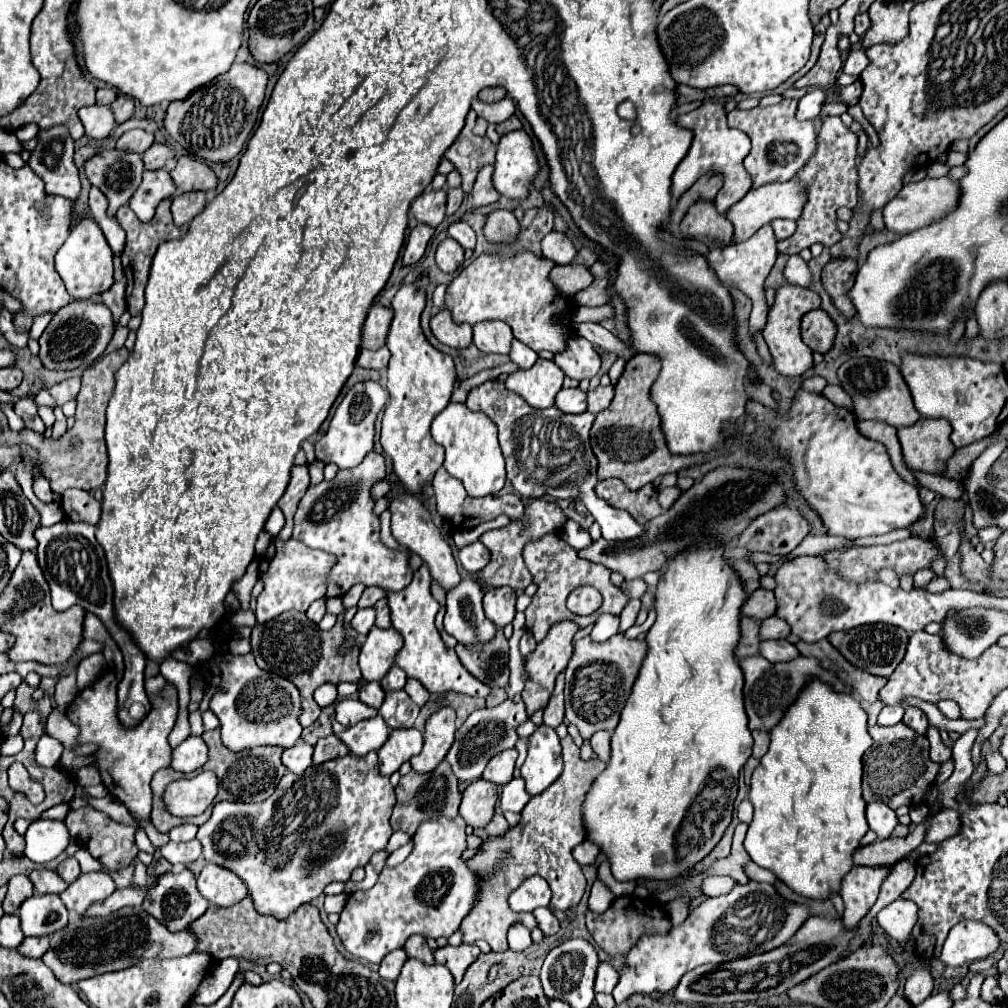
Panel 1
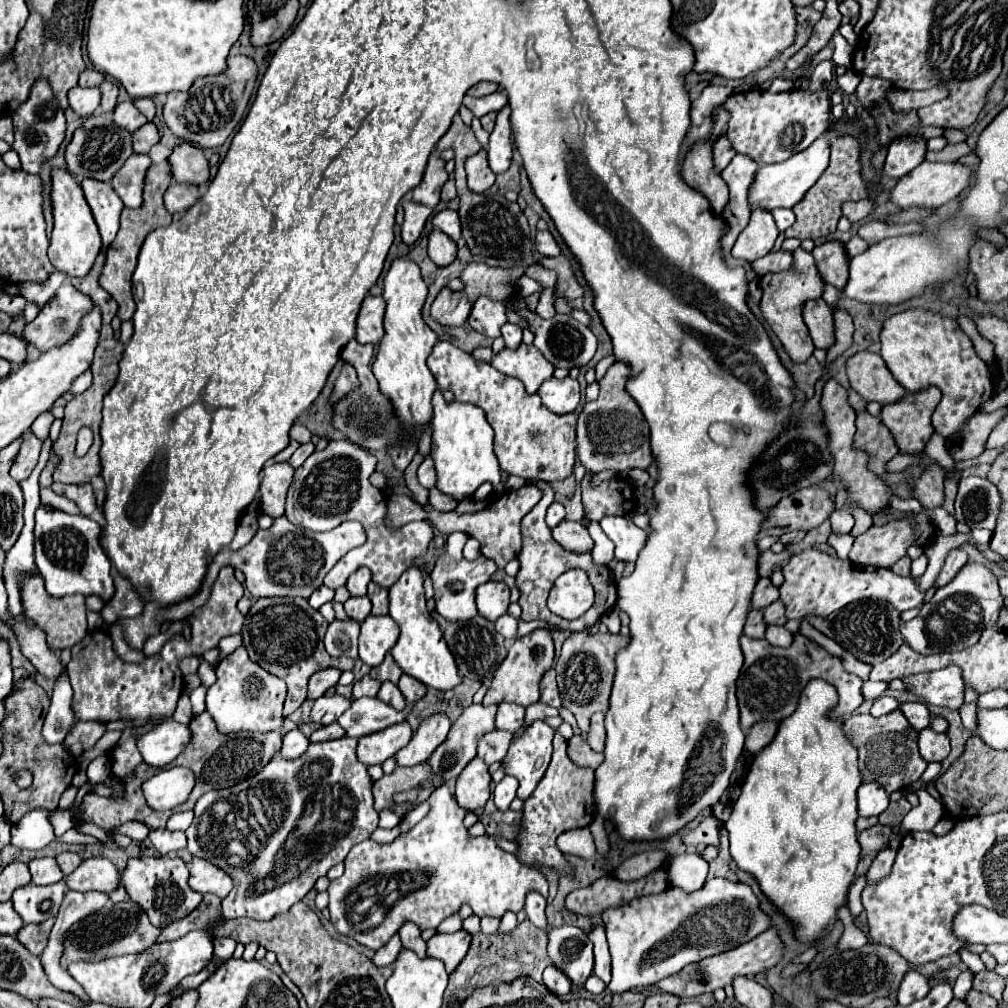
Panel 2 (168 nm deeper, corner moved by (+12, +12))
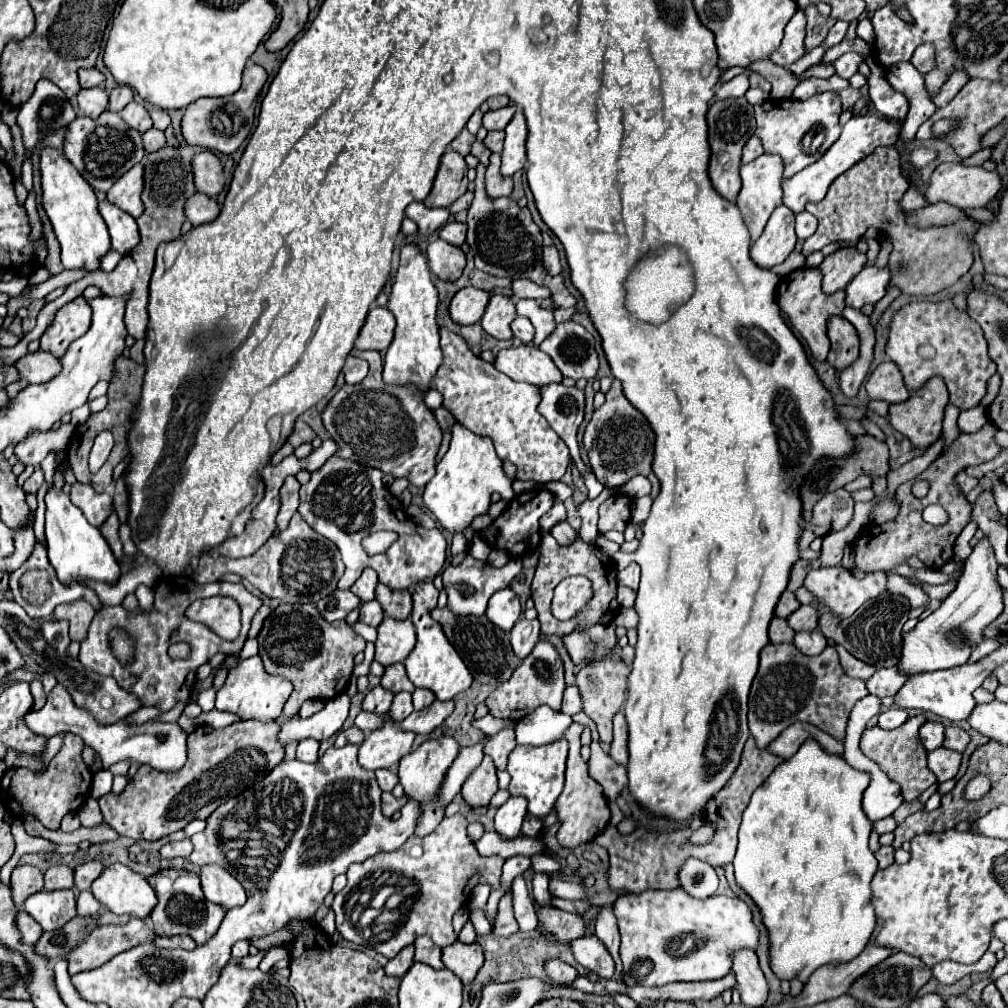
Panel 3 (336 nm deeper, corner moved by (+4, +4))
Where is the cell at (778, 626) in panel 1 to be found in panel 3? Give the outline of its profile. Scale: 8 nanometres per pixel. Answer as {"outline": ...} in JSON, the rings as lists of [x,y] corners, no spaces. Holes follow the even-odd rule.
{"outline":[[[800,606],[800,610],[794,612],[788,622],[796,632],[812,632],[818,626],[818,610],[814,606]]]}

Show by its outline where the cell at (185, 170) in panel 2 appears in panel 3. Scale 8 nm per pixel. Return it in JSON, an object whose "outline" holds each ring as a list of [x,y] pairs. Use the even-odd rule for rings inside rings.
{"outline":[[[206,150],[206,152],[196,154],[192,164],[194,164],[196,190],[216,198],[224,190],[224,184],[226,184],[224,170],[222,170],[222,164],[220,164],[218,156],[214,152]]]}

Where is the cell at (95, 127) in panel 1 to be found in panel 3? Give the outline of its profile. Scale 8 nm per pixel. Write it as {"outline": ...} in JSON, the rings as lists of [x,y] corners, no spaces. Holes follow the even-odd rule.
{"outline":[[[104,88],[80,90],[76,100],[78,100],[80,112],[90,116],[90,118],[98,118],[108,108],[108,94],[106,94]]]}

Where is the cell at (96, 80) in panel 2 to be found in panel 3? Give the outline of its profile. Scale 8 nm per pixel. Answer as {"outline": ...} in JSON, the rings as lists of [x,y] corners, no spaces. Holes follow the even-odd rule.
{"outline":[[[82,68],[78,70],[78,78],[80,78],[82,88],[94,88],[94,86],[104,84],[104,74],[98,68]]]}

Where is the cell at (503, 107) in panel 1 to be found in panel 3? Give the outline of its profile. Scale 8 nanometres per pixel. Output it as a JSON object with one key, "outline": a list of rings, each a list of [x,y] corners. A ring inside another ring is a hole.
{"outline":[[[510,104],[510,106],[502,108],[502,110],[486,112],[484,114],[484,128],[486,130],[504,130],[506,124],[512,120],[514,112],[516,112],[516,106],[514,104]]]}

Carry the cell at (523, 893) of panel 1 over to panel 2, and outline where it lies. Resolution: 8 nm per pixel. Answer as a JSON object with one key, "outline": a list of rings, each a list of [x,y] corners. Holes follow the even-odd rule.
{"outline":[[[446,784],[436,788],[426,802],[430,804],[428,816],[418,822],[408,834],[398,836],[386,846],[372,844],[370,840],[356,844],[344,860],[346,872],[340,878],[332,880],[328,886],[330,922],[340,934],[354,938],[366,948],[378,950],[398,932],[404,922],[414,922],[420,930],[436,928],[442,920],[456,914],[462,904],[468,904],[476,916],[500,918],[506,910],[520,912],[530,890],[536,890],[544,897],[548,896],[548,882],[536,868],[522,866],[514,858],[514,854],[500,850],[488,836],[474,838],[468,834],[466,826],[462,824],[466,810],[458,806]]]}

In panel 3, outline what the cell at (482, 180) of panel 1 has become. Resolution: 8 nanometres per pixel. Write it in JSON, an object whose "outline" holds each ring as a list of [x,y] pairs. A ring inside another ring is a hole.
{"outline":[[[492,154],[490,166],[486,170],[486,190],[492,198],[510,196],[514,190],[514,180],[500,174],[500,154]]]}

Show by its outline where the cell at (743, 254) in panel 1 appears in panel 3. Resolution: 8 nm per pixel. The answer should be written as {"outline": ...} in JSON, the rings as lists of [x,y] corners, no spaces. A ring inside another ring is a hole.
{"outline":[[[778,206],[772,212],[762,236],[750,248],[750,256],[758,266],[772,268],[782,264],[794,250],[798,240],[794,232],[794,218],[794,212],[790,212],[786,206]]]}

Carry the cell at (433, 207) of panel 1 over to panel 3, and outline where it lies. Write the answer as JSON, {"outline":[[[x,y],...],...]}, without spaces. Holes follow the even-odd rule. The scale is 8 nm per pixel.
{"outline":[[[448,148],[440,160],[438,174],[434,178],[434,186],[424,200],[428,208],[448,208],[456,198],[460,198],[468,190],[468,178],[466,178],[468,166],[464,162],[464,156]]]}

